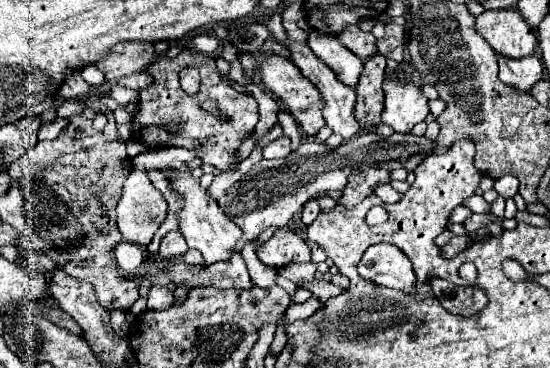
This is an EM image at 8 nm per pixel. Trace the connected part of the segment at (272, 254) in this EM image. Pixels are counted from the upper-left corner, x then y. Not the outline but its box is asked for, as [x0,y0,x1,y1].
[258,229,310,269]

